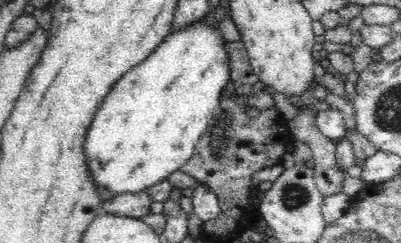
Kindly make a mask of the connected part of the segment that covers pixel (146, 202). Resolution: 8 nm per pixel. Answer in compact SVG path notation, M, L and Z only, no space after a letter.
M144 189L140 192L127 192L110 197L101 204L101 209L105 214L143 219L151 213L152 203L150 195Z

